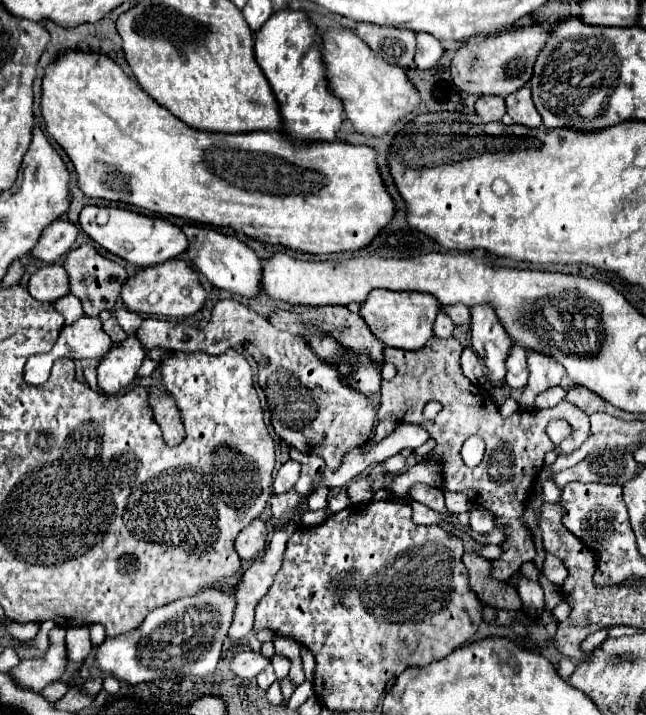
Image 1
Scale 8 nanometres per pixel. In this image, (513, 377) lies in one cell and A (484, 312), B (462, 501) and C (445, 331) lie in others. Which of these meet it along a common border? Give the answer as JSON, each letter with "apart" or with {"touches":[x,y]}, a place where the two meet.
{"A":{"touches":[505,366]},"B":"apart","C":"apart"}

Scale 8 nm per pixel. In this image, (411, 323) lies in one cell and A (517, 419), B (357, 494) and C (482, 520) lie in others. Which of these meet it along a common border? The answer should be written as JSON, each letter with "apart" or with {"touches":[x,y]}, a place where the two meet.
{"A":{"touches":[408,349]},"B":"apart","C":"apart"}

